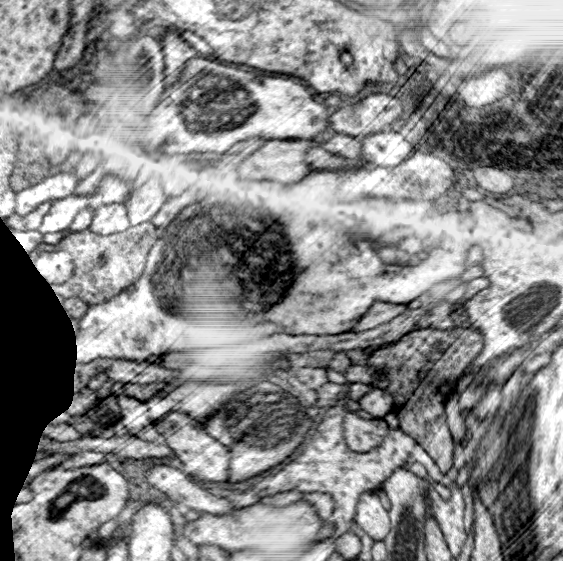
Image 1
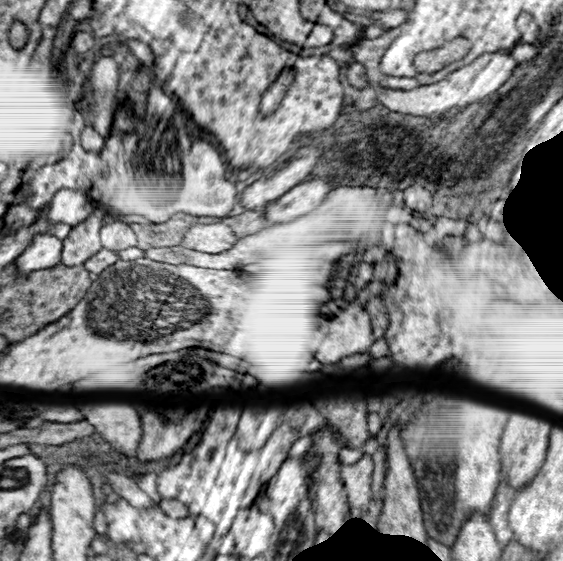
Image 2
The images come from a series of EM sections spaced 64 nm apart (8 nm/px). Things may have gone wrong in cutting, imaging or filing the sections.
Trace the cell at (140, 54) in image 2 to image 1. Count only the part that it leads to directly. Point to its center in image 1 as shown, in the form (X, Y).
(196, 42)

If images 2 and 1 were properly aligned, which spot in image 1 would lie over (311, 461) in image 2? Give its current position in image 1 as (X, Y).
(415, 485)

